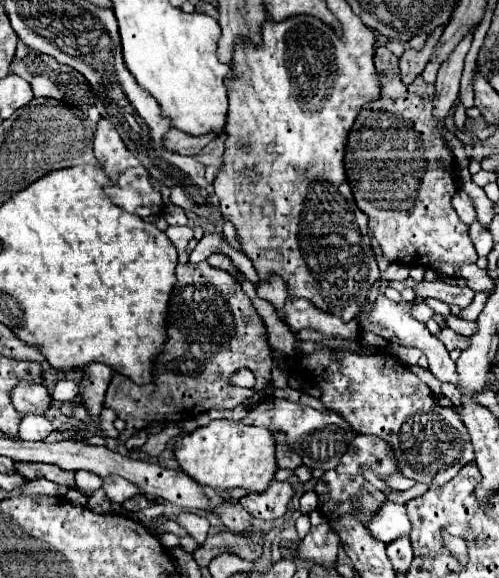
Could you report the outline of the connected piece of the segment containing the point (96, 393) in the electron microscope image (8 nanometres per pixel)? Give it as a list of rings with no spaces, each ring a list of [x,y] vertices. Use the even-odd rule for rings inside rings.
[[[92,363],[82,377],[82,395],[86,399],[86,411],[90,417],[100,421],[100,411],[104,407],[104,393],[112,379],[114,371],[108,365]]]

